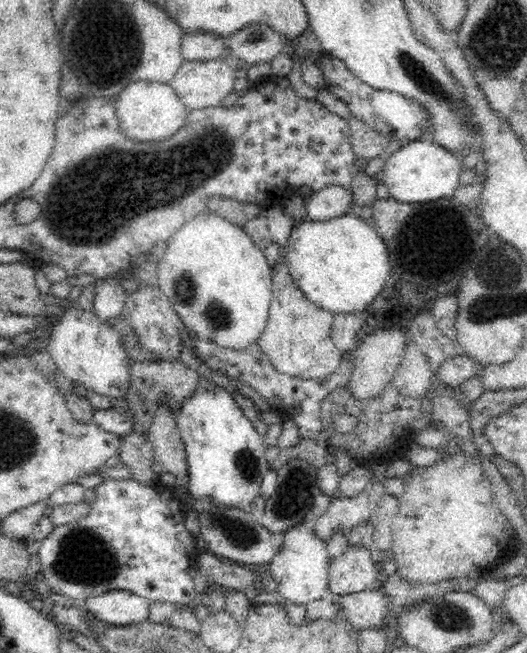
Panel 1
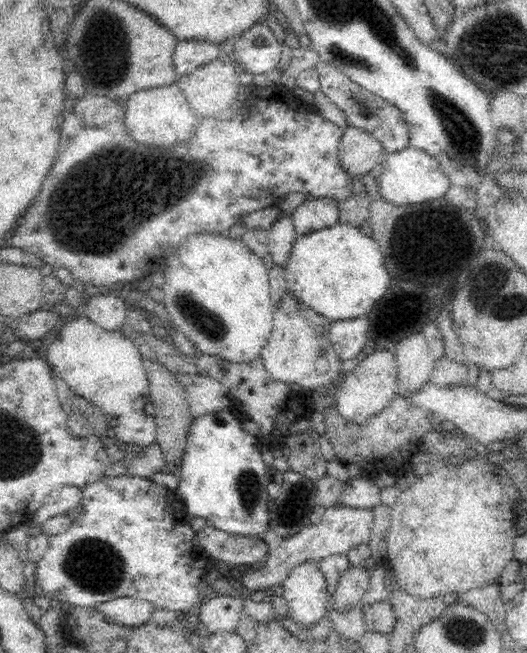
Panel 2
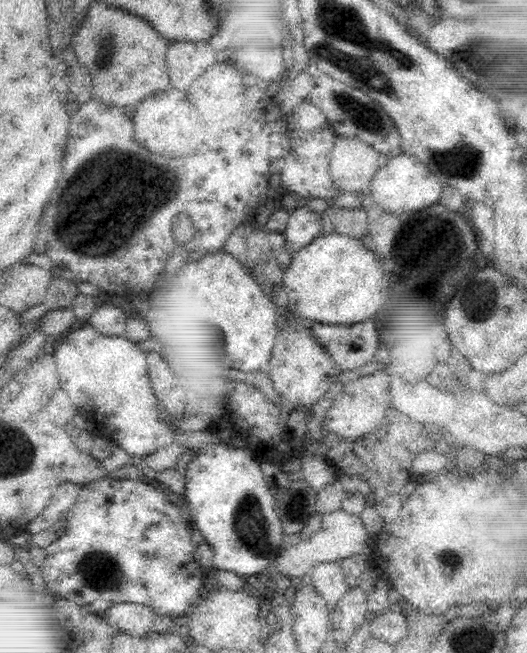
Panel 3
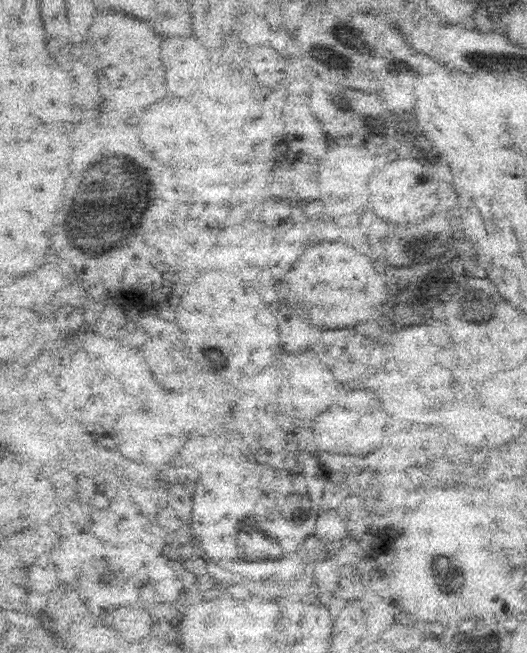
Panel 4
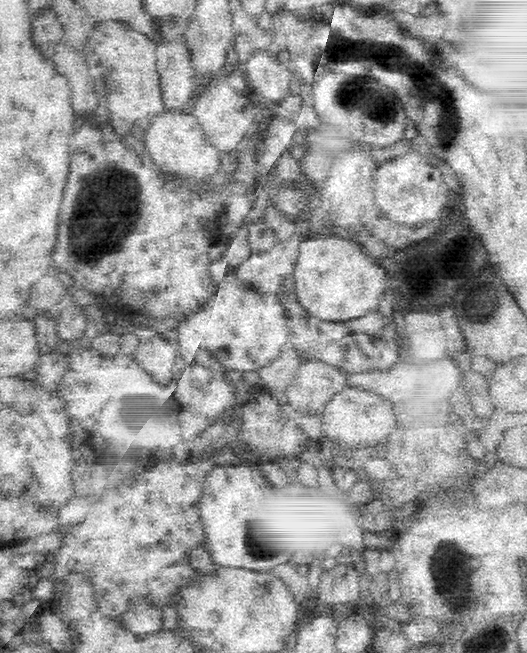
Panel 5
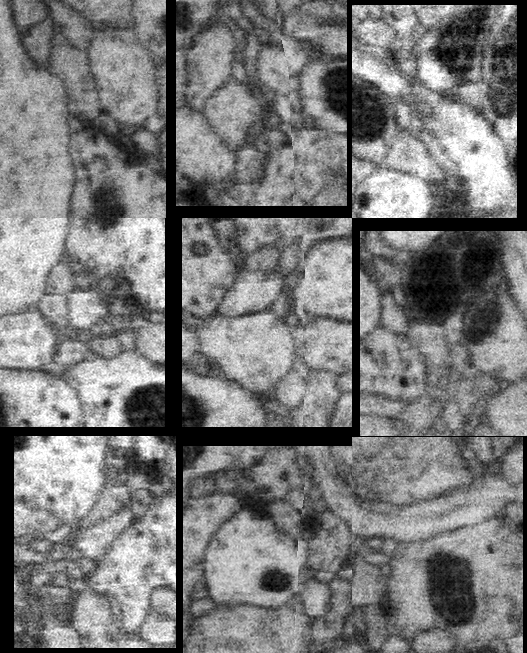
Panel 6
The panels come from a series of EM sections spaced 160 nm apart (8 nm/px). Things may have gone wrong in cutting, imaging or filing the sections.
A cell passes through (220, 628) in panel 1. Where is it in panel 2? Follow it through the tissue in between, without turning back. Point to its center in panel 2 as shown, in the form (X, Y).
(222, 648)

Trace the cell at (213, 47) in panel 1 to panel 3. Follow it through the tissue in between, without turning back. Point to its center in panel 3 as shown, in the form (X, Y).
(186, 61)

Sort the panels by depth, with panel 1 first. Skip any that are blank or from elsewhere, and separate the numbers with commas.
1, 2, 3, 4, 5, 6

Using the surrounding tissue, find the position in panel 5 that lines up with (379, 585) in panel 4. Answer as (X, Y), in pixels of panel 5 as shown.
(384, 575)

